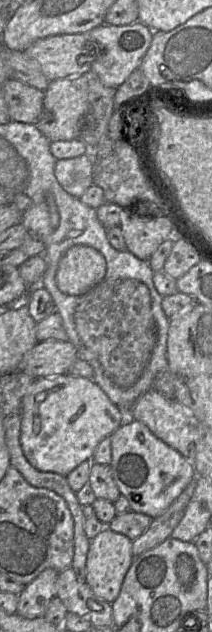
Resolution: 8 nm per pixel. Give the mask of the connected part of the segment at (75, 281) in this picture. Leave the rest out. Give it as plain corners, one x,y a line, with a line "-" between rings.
90,246
71,247
58,264
56,283
61,292
82,296
104,281
106,259

